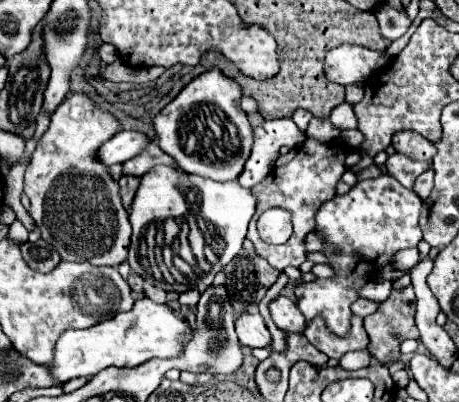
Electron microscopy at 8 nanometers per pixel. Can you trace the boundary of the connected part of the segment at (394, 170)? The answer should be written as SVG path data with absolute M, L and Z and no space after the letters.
M393 154L387 158L387 164L385 164L387 172L397 178L405 188L411 188L415 178L419 174L423 174L425 170L431 168L431 162L425 160L425 162L417 162L417 160L411 160L407 156L401 156L401 154Z

